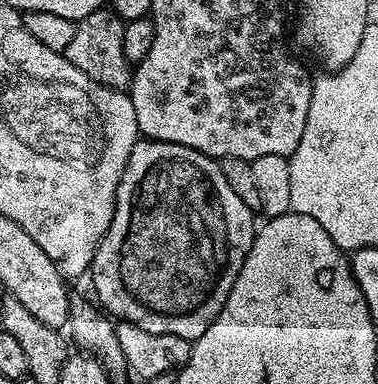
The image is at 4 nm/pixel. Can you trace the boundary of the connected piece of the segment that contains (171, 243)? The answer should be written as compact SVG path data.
M144 138L132 149L127 168L123 170L123 175L119 179L119 188L115 194L115 212L111 218L111 224L91 262L89 280L91 279L92 285L95 286L96 297L94 298L98 306L108 316L137 325L137 329L145 329L145 333L169 333L173 337L185 337L192 341L199 339L201 333L205 333L205 329L209 329L209 325L217 321L229 297L229 289L233 289L233 281L237 281L237 273L241 273L241 265L255 240L257 230L255 218L253 212L245 205L245 201L241 201L241 197L237 197L237 193L229 189L229 185L225 182L225 173L221 173L218 162L211 156L202 155L200 151L194 151L185 145L162 143L156 139Z

